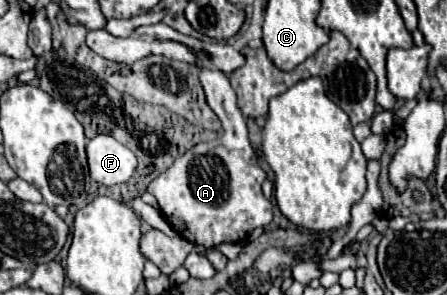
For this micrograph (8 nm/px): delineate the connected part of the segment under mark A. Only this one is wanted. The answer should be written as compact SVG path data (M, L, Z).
M203 66L199 70L199 80L207 94L207 104L223 124L223 132L213 142L189 148L167 172L159 174L149 184L147 192L157 198L171 228L189 242L205 248L219 246L223 242L241 244L255 228L265 228L273 220L273 204L261 192L261 184L267 174L257 164L257 156L249 144L247 120L237 108L229 76L217 68Z

